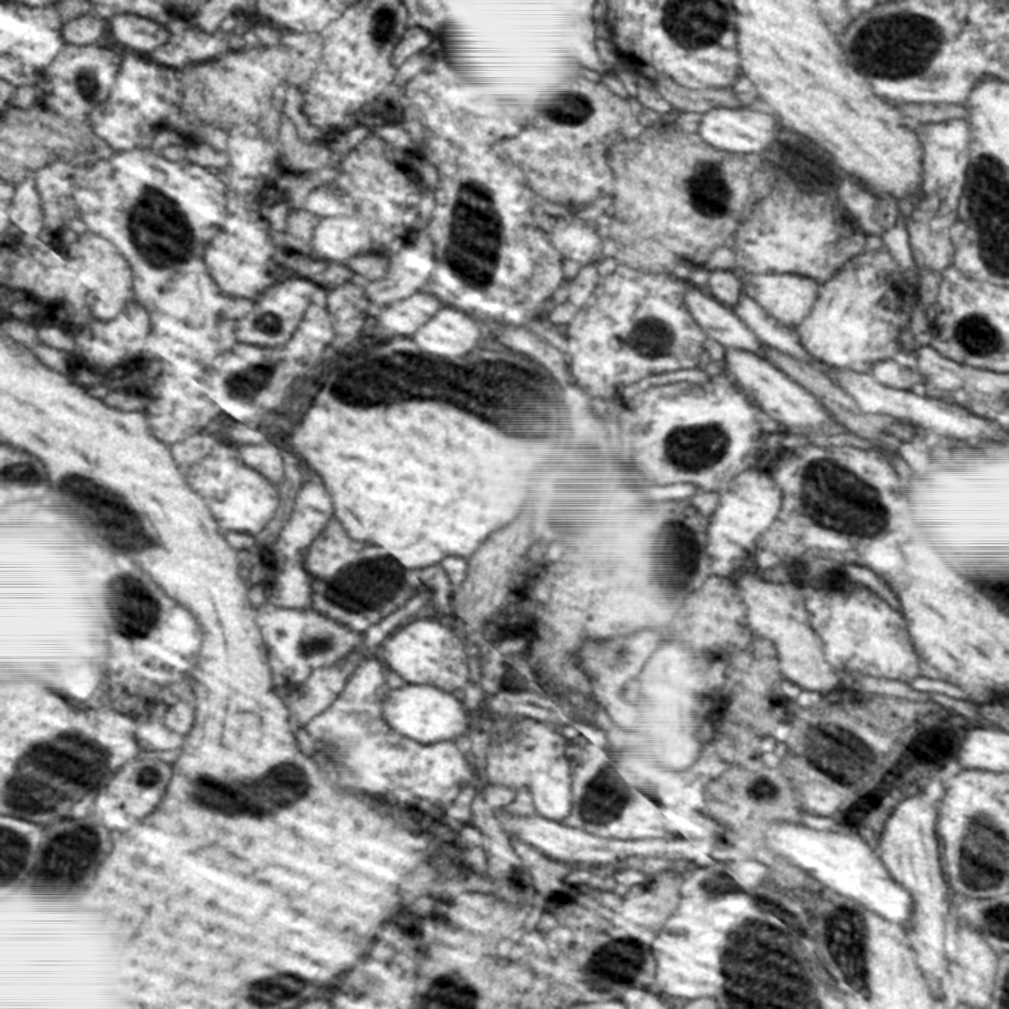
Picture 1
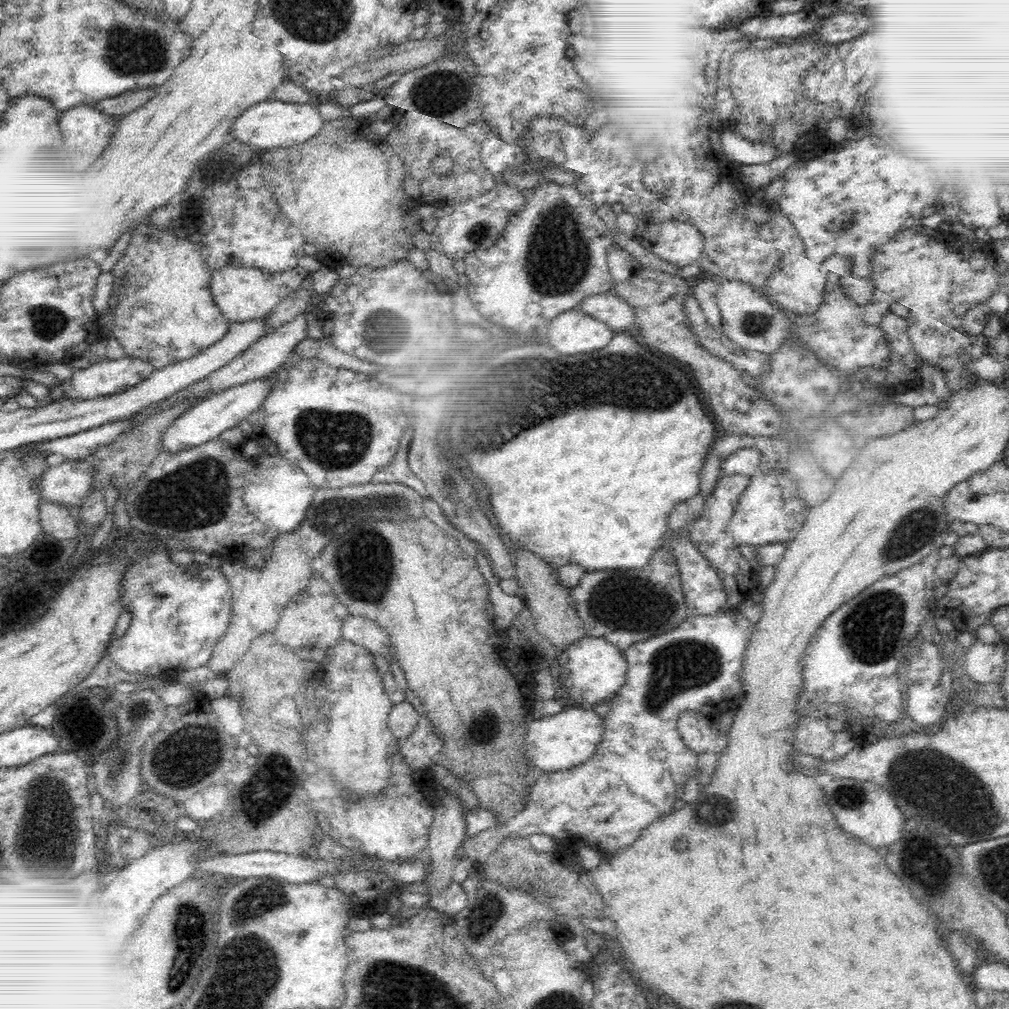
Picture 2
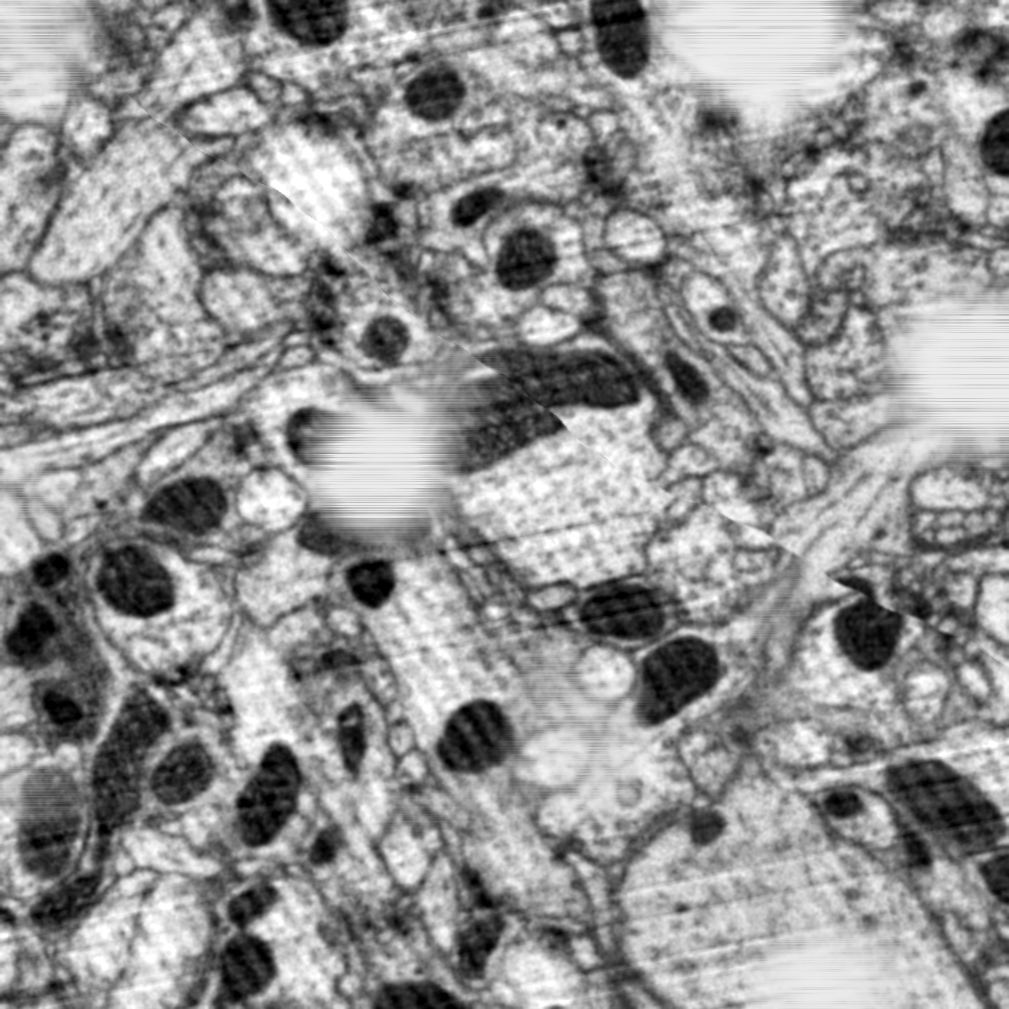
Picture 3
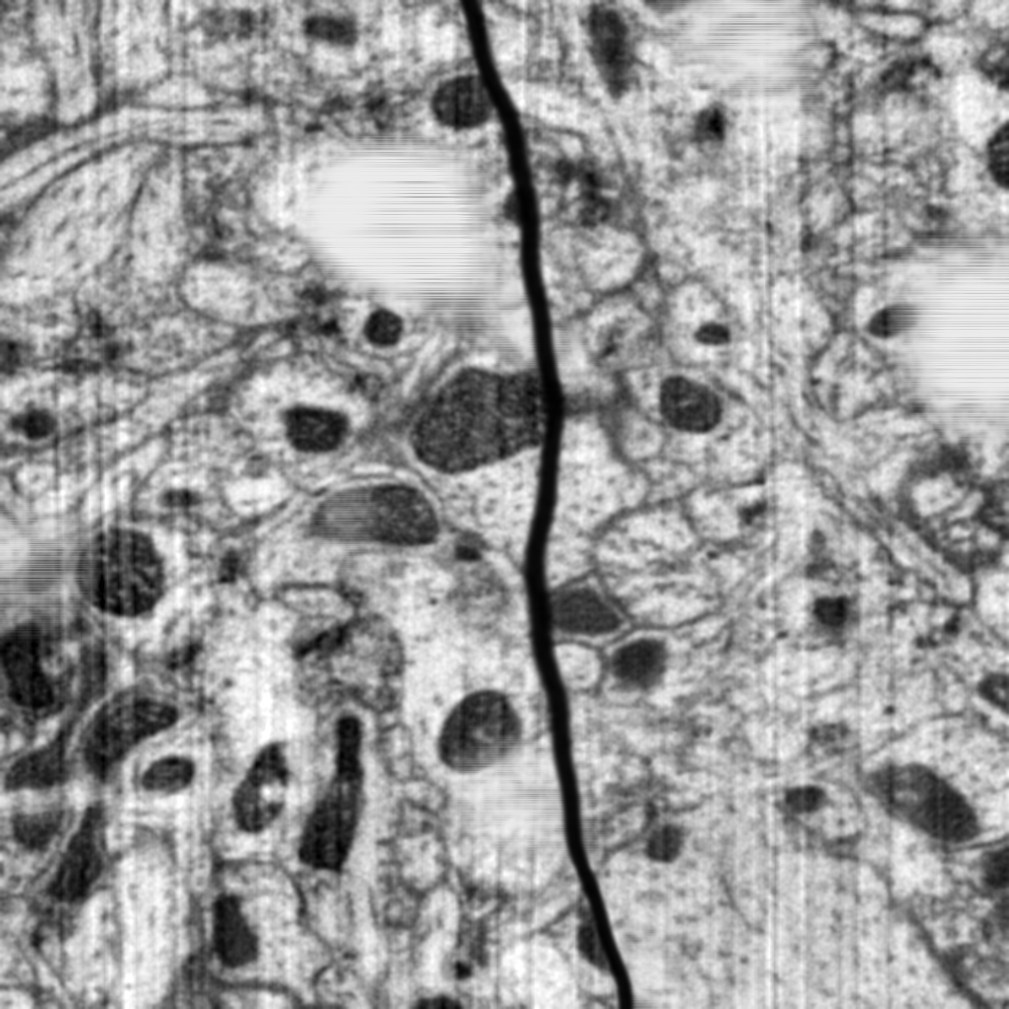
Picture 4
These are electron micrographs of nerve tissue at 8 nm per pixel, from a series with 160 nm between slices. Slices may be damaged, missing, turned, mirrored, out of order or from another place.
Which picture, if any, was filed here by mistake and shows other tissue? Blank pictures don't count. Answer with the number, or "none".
none

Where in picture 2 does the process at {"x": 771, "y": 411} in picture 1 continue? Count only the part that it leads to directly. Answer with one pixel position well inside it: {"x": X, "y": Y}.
{"x": 203, "y": 422}

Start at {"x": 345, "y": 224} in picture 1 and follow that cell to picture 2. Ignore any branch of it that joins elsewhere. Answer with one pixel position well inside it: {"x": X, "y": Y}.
{"x": 680, "y": 242}

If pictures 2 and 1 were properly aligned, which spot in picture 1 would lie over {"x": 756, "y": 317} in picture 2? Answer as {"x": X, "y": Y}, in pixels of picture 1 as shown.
{"x": 277, "y": 324}

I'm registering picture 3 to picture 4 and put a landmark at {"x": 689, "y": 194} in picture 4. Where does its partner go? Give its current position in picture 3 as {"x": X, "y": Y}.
{"x": 694, "y": 183}

